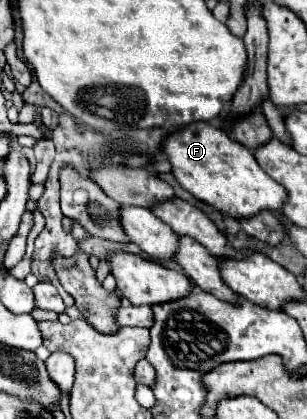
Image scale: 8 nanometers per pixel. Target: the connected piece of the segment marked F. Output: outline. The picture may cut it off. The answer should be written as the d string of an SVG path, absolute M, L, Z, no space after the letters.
M193 123L187 129L171 133L171 141L163 145L163 151L173 165L173 175L179 185L217 211L233 219L251 219L263 209L283 213L287 191L263 173L251 149L243 149L243 145L231 141L223 129L209 123Z

